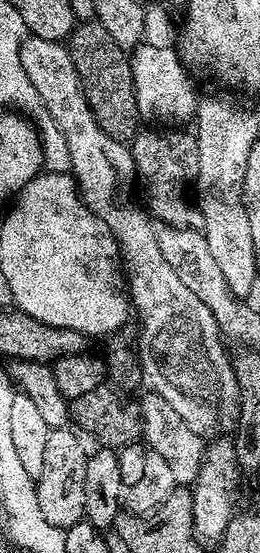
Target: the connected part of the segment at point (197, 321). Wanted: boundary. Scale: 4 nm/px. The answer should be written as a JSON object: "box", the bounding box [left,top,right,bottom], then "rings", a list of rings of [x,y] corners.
{"box":[20,36,240,436],"rings":[[[27,36],[22,39],[22,47],[20,48],[20,64],[24,68],[24,72],[28,76],[28,80],[32,80],[32,88],[36,88],[36,92],[38,93],[38,100],[39,102],[42,103],[42,108],[43,110],[46,111],[46,113],[50,114],[52,116],[52,120],[54,123],[60,128],[60,132],[64,132],[64,140],[68,140],[68,156],[70,157],[70,170],[72,171],[74,175],[74,181],[77,182],[78,184],[78,192],[79,194],[82,195],[82,202],[85,204],[85,206],[92,211],[97,218],[100,220],[104,220],[104,224],[108,224],[108,228],[112,232],[112,236],[115,238],[115,240],[118,242],[118,248],[121,254],[121,257],[124,259],[124,274],[125,277],[128,279],[128,297],[132,303],[133,309],[136,311],[136,318],[138,314],[138,318],[140,321],[142,321],[142,326],[140,325],[140,329],[138,330],[138,341],[136,343],[136,349],[138,351],[138,362],[140,365],[142,365],[142,377],[144,379],[145,385],[149,387],[153,393],[159,394],[160,396],[164,396],[164,400],[168,400],[168,404],[172,404],[175,406],[177,410],[180,411],[180,413],[184,416],[184,420],[192,427],[194,427],[194,430],[197,434],[201,434],[203,436],[210,436],[213,435],[215,432],[213,430],[218,430],[221,428],[221,426],[226,426],[229,424],[234,424],[237,423],[238,420],[238,415],[240,411],[240,401],[238,399],[238,377],[236,376],[236,372],[234,371],[234,363],[232,361],[231,355],[228,353],[226,354],[226,350],[224,347],[222,347],[222,342],[224,343],[224,335],[221,330],[219,330],[218,325],[216,324],[216,316],[212,316],[212,312],[208,312],[208,304],[203,304],[197,296],[189,290],[188,287],[183,284],[183,282],[180,280],[180,276],[176,276],[176,271],[172,269],[172,264],[168,264],[168,260],[164,260],[164,255],[160,253],[160,244],[156,240],[156,232],[154,231],[154,222],[152,221],[151,215],[147,213],[147,211],[144,209],[143,203],[140,201],[140,203],[137,202],[136,199],[134,199],[134,180],[136,182],[136,179],[139,177],[138,175],[138,170],[136,166],[134,165],[134,158],[133,158],[133,152],[131,150],[131,147],[127,145],[125,142],[117,142],[116,140],[112,140],[112,136],[108,136],[108,132],[104,132],[104,128],[100,128],[100,124],[96,120],[96,116],[92,112],[92,108],[88,104],[88,100],[86,99],[86,94],[82,90],[82,84],[78,80],[78,73],[76,72],[76,64],[72,64],[72,56],[70,55],[69,49],[65,45],[63,45],[62,42],[53,42],[52,40],[40,40],[39,38],[35,38],[33,36]]]}

